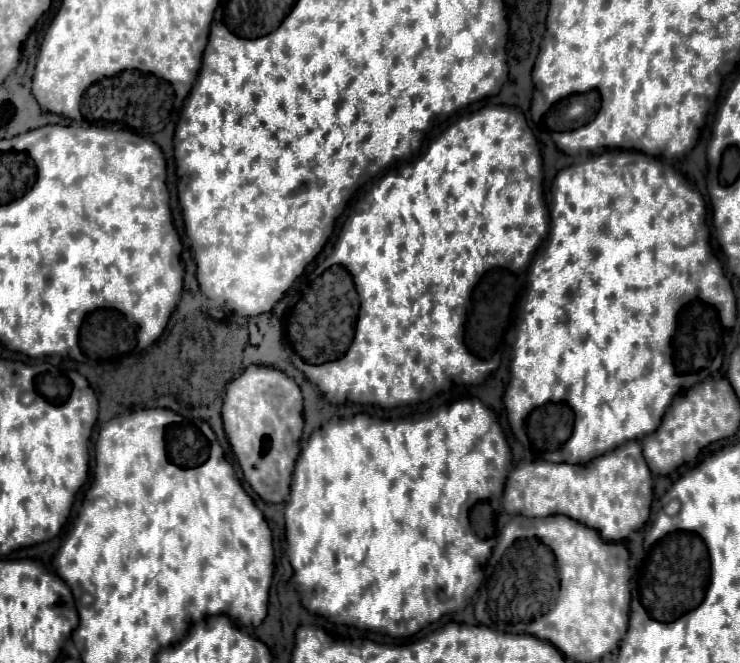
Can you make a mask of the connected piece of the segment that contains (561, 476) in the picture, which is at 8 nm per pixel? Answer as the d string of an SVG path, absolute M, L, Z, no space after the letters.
M635 440L585 466L523 462L509 474L503 492L503 508L513 516L547 518L563 514L597 530L605 542L621 542L633 530L641 528L649 518L651 500L653 478L641 456L641 444Z

